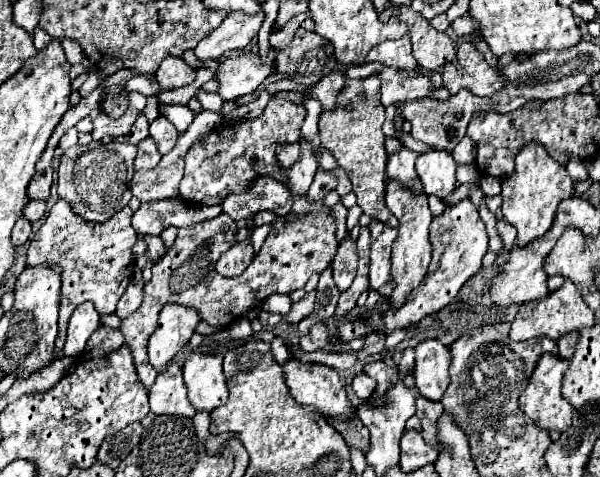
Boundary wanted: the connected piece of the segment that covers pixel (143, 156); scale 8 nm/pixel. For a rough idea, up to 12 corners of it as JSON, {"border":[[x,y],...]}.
{"border":[[150,135],[136,145],[136,171],[154,169],[162,155]]}

